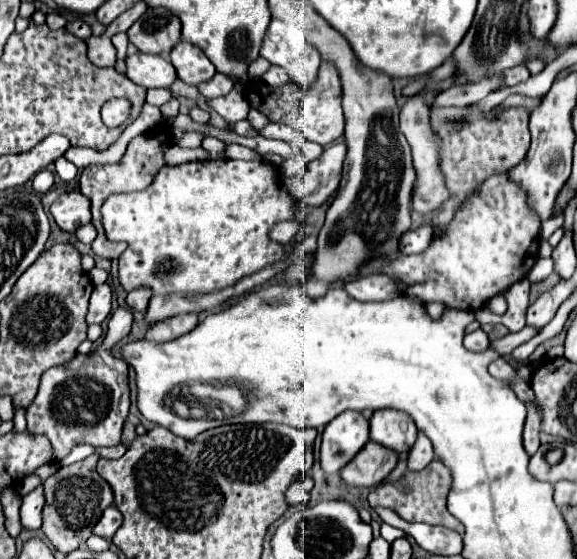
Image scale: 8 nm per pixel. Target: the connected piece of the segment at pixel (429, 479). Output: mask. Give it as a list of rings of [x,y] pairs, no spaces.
[[[431,461],[419,473],[407,471],[399,481],[383,483],[383,485],[375,487],[369,493],[367,499],[369,499],[371,507],[389,507],[405,521],[411,521],[411,523],[421,521],[421,523],[429,523],[429,525],[443,525],[443,527],[453,529],[453,531],[463,535],[463,525],[445,507],[449,489],[451,489],[451,471],[441,461]]]

